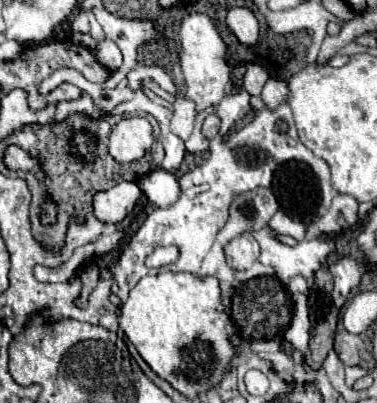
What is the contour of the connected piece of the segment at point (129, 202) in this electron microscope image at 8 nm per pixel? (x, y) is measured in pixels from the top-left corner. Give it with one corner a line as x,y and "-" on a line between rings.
120,182
106,192
98,192
94,196
94,216
106,224
118,224
134,208
140,194
134,182

